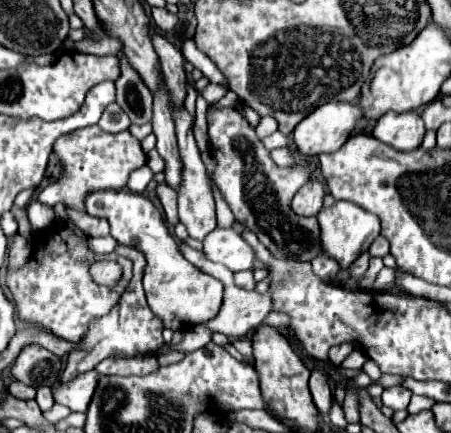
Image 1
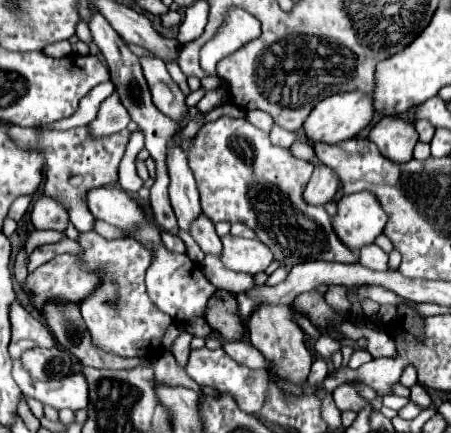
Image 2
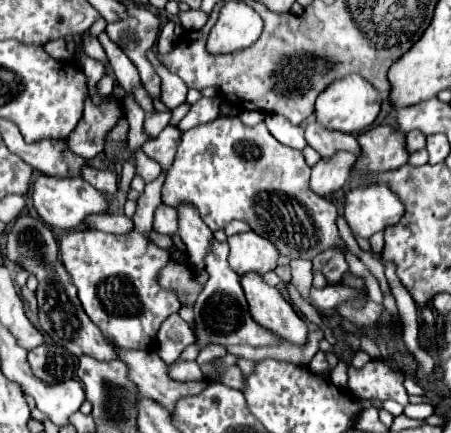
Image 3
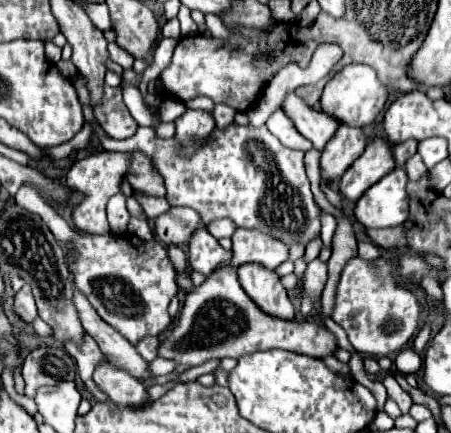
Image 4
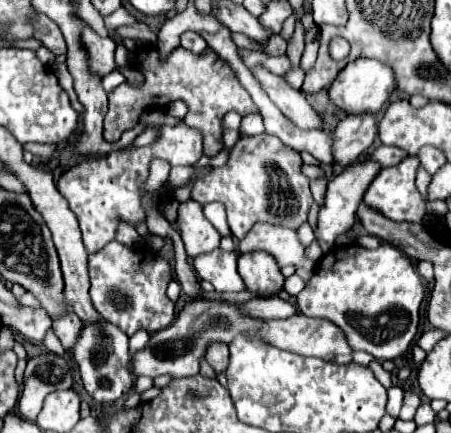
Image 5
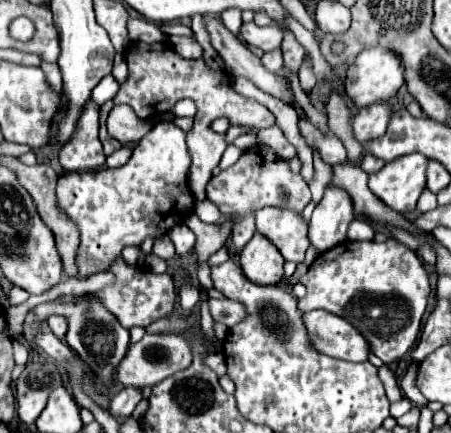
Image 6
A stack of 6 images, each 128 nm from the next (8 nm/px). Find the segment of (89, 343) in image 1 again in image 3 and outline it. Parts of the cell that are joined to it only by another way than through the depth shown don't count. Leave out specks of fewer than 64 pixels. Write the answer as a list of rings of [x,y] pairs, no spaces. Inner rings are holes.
[[[166,126],[156,140],[150,140],[142,146],[142,150],[150,158],[160,162],[164,172],[154,182],[146,184],[144,194],[138,198],[136,214],[132,216],[134,230],[130,234],[116,236],[116,234],[106,234],[100,230],[68,230],[68,232],[62,232],[62,236],[58,236],[62,262],[68,274],[72,276],[74,286],[78,288],[78,298],[84,306],[84,312],[104,334],[112,336],[120,348],[154,350],[160,324],[172,312],[180,310],[180,300],[176,292],[166,290],[158,284],[160,270],[170,262],[170,254],[158,248],[150,240],[152,216],[158,204],[162,202],[160,190],[162,190],[164,174],[166,174],[166,168],[172,164],[180,136],[182,132],[178,128]]]

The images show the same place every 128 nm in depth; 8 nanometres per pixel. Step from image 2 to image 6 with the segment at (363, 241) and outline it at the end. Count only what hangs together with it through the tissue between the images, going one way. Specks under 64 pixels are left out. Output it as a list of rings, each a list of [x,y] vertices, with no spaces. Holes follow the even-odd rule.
[[[420,154],[400,156],[370,176],[370,190],[396,212],[414,212],[426,188],[428,158]]]

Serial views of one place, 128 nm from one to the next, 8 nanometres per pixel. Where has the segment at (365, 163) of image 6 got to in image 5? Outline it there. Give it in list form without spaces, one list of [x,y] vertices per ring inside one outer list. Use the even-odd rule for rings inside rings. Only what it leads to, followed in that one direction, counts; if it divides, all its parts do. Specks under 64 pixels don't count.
[[[378,146],[374,152],[372,152],[372,156],[370,156],[370,160],[372,162],[378,162],[382,168],[384,166],[396,166],[402,158],[406,158],[408,154],[406,152],[400,152],[400,148],[388,148],[388,146]]]

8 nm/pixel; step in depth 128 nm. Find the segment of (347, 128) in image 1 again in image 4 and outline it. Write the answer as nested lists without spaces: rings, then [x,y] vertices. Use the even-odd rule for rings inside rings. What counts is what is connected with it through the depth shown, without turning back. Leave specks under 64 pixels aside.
[[[348,64],[334,78],[328,80],[328,84],[324,86],[324,94],[320,98],[320,104],[328,116],[332,116],[344,124],[368,126],[382,112],[386,100],[388,100],[388,90],[380,82],[380,78],[372,66]]]

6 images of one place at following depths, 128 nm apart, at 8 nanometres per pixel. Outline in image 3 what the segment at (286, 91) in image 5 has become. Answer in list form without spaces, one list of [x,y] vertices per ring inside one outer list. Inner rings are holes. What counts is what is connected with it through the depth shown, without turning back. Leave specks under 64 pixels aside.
[[[318,120],[306,122],[306,124],[304,124],[304,130],[306,130],[306,142],[308,142],[320,156],[332,156],[332,154],[338,152],[338,150],[356,152],[356,156],[360,154],[354,134],[328,130],[328,128],[324,128]]]

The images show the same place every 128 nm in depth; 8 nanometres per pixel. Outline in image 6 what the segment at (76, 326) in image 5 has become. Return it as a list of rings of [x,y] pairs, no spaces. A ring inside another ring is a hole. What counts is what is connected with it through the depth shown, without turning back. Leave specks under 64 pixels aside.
[[[52,314],[52,316],[48,318],[48,326],[50,326],[50,330],[54,332],[54,336],[56,336],[56,338],[64,340],[64,334],[66,334],[66,320],[64,320],[62,316]]]

